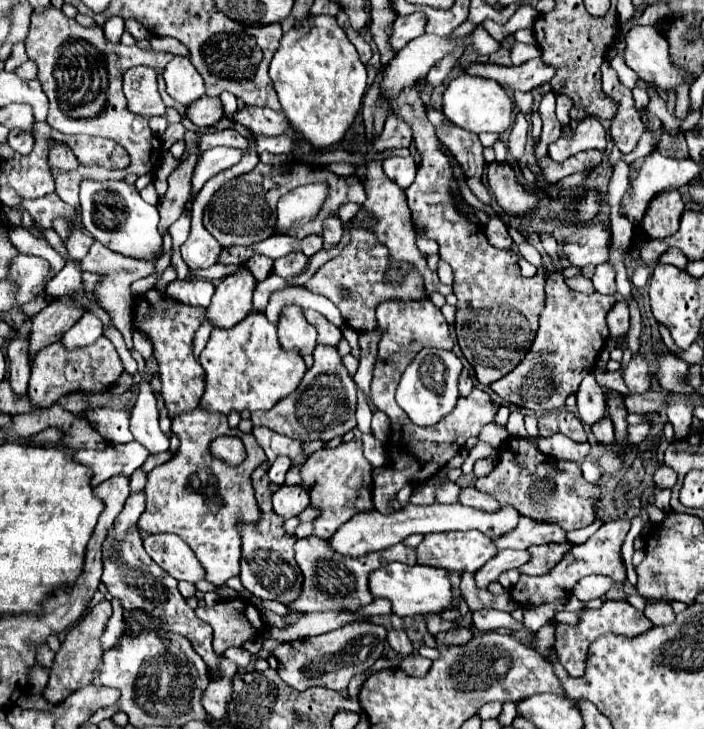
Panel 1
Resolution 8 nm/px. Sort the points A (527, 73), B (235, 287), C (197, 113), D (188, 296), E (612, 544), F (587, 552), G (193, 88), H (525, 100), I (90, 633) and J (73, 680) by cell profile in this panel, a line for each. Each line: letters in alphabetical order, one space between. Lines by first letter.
A
B
C
D
E F
G
H
I J

